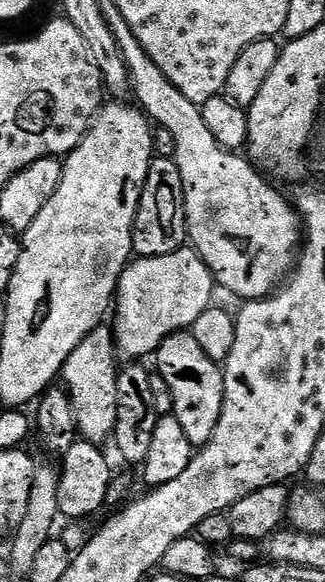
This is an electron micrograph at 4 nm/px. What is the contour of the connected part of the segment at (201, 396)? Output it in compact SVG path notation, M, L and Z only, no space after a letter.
M190 331L166 337L155 350L153 362L165 384L171 388L173 416L193 447L206 445L217 425L223 406L223 370L201 351Z

